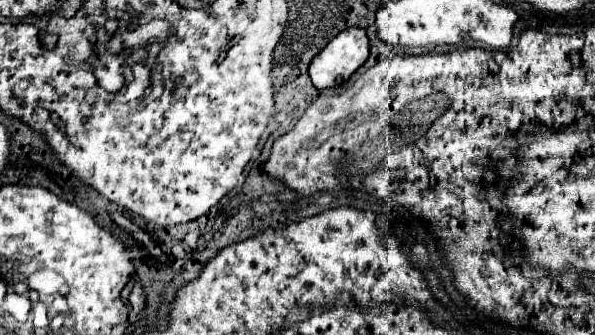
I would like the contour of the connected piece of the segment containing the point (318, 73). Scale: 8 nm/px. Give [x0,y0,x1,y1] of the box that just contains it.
[309,29,369,91]

